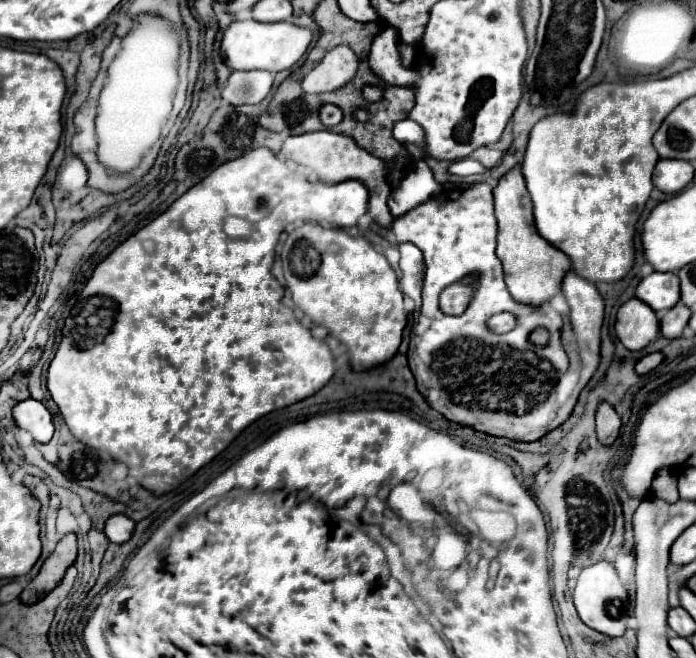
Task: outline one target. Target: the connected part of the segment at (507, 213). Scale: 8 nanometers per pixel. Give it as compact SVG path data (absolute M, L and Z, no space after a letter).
M519 165L499 179L499 183L493 189L493 199L495 199L495 217L499 225L497 257L503 263L509 293L513 295L515 301L537 307L559 293L561 277L565 277L565 273L571 269L571 261L565 253L561 253L561 249L553 247L539 235L533 219L533 203Z

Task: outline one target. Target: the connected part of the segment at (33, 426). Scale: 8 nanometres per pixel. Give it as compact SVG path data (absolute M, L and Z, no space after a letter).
M25 399L13 407L13 417L19 427L27 429L35 441L47 443L55 433L55 425L47 407L35 399Z

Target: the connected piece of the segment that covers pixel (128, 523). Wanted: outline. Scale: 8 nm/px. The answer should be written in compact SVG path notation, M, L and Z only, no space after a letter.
M111 515L105 521L103 533L113 543L125 543L125 541L129 541L129 537L133 533L133 527L135 527L135 523L127 515Z

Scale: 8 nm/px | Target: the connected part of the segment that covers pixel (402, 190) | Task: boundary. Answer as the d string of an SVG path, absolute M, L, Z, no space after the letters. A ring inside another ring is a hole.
M415 163L413 169L405 175L405 181L391 192L388 206L391 214L397 218L421 205L423 201L435 197L443 187L433 179L427 163Z

